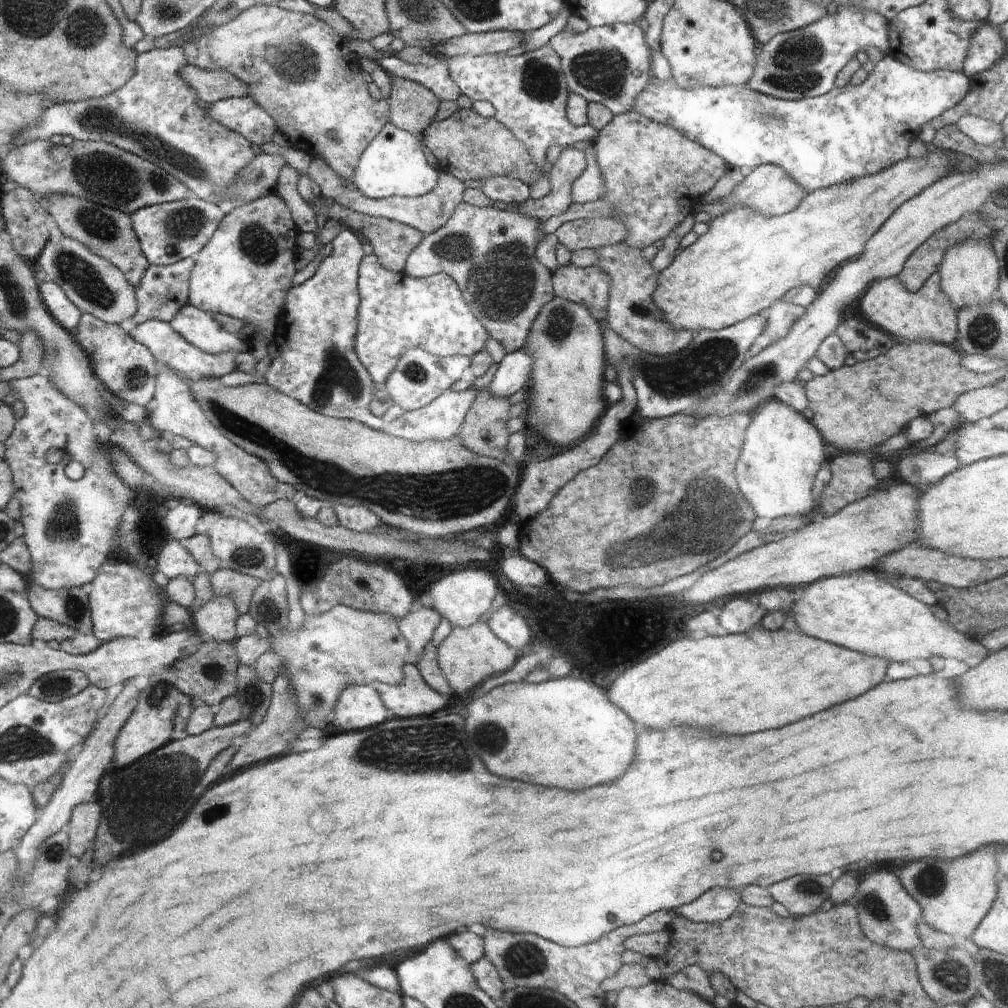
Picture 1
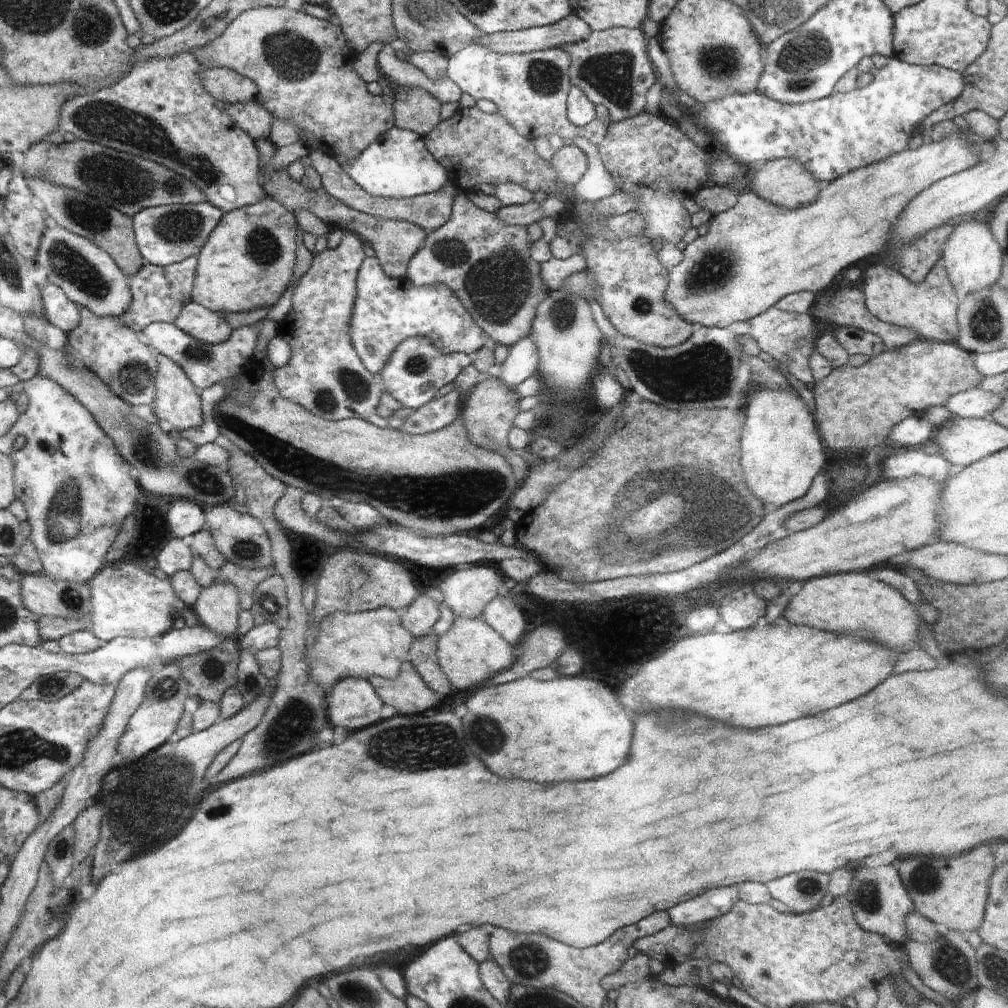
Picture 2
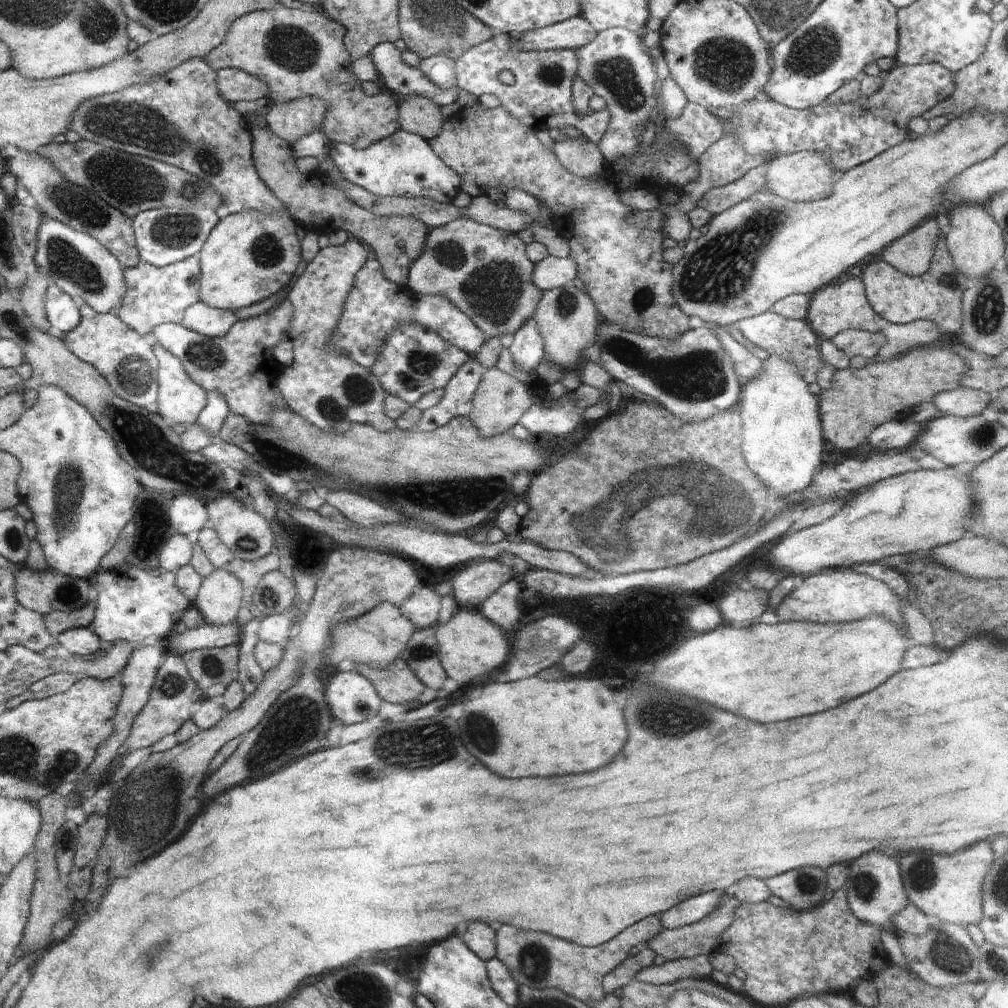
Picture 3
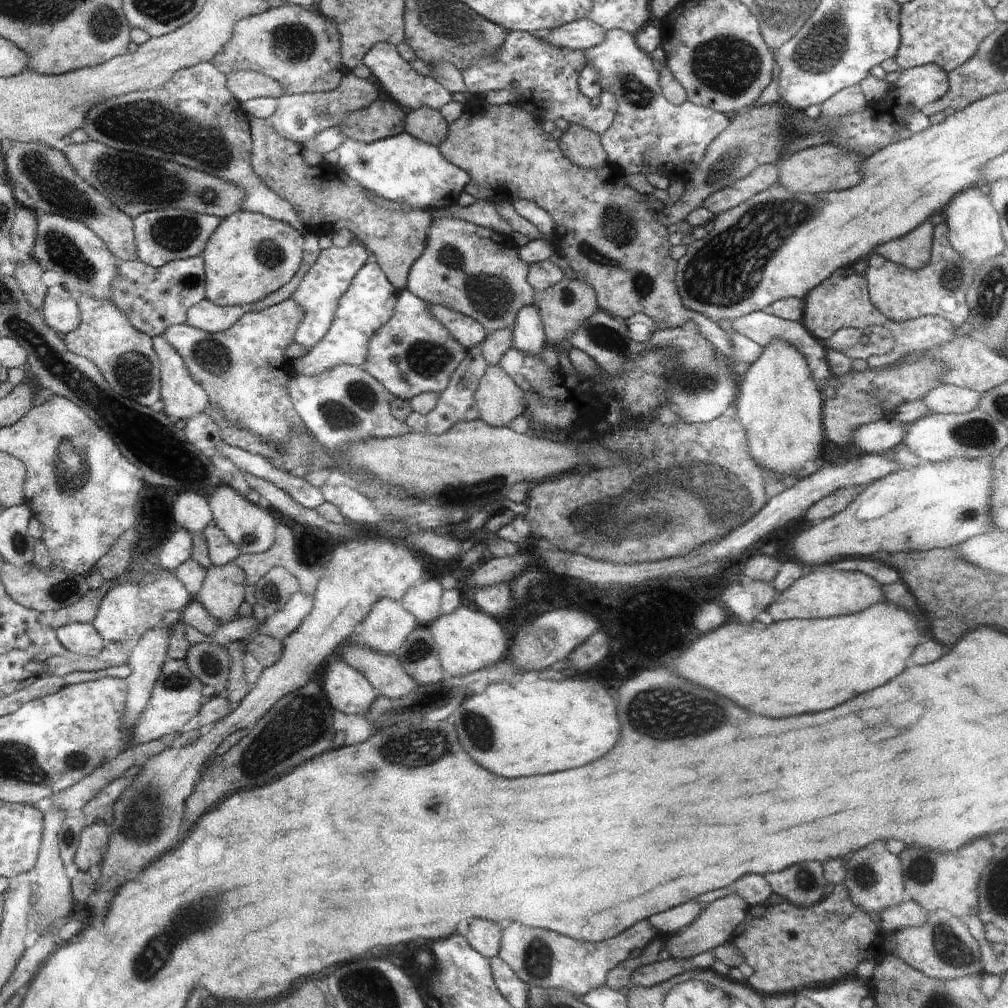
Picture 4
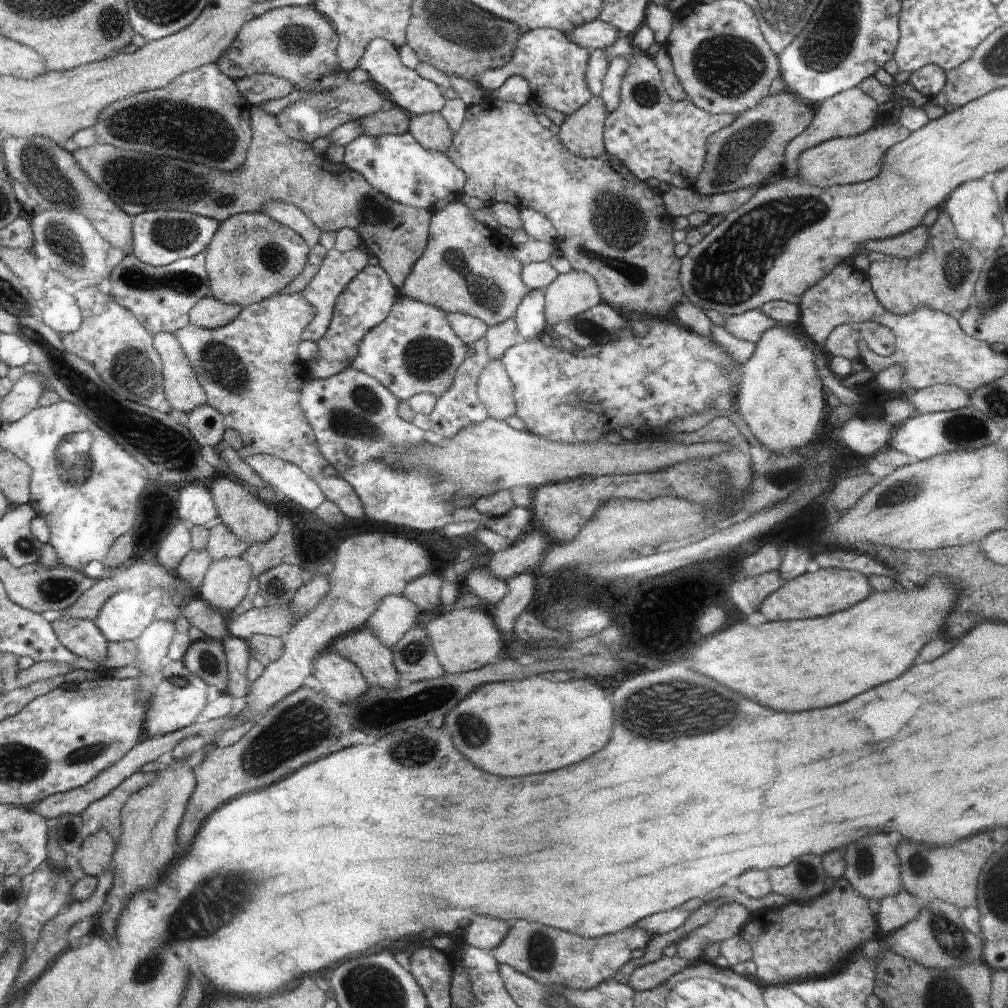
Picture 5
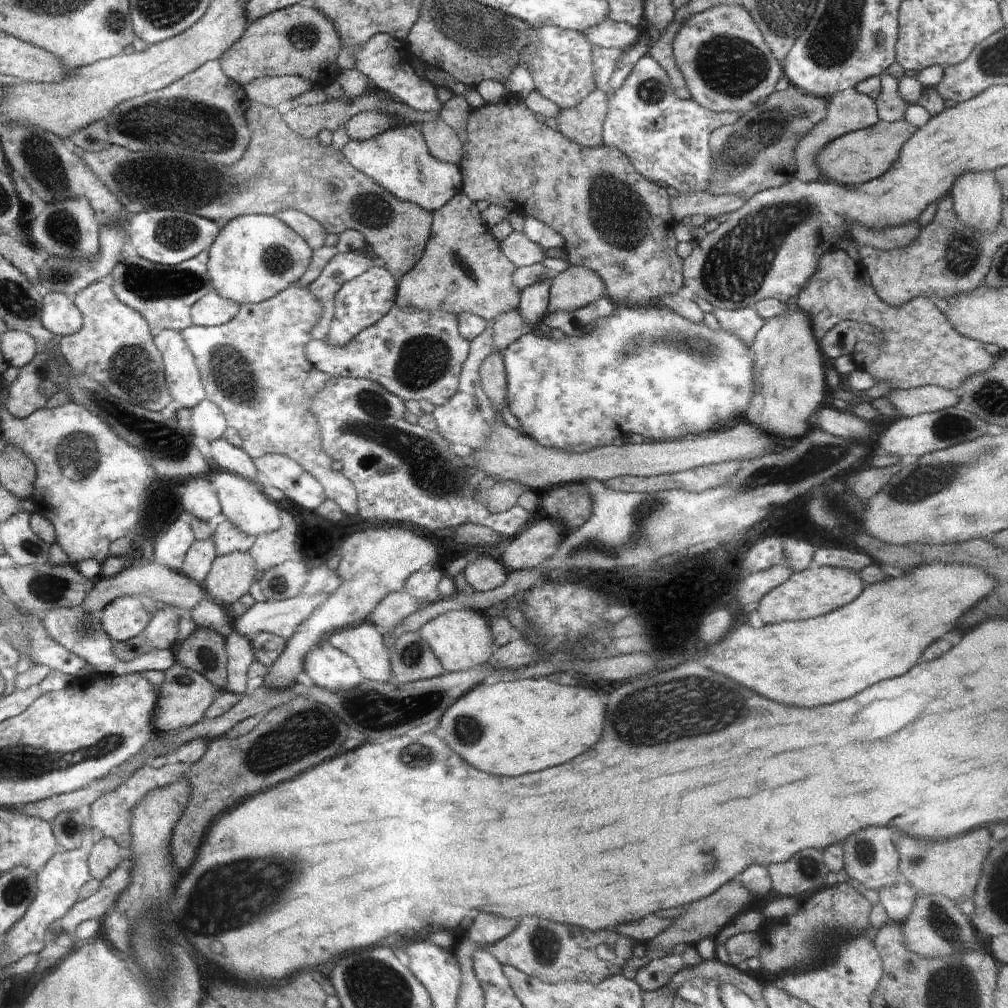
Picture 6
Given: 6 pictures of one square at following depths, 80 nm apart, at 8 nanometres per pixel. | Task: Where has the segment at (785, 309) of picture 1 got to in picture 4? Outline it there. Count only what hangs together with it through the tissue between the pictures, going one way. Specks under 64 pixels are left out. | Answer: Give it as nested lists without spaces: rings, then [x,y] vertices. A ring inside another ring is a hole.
[[[763,311],[752,312],[746,316],[742,316],[734,322],[732,322],[734,330],[741,336],[746,336],[749,340],[752,340],[760,347],[768,346],[768,342],[780,338],[784,342],[788,342],[790,346],[794,346],[794,350],[798,350],[804,358],[806,358],[806,364],[810,368],[810,374],[814,380],[827,381],[830,378],[834,379],[834,375],[830,372],[829,366],[826,360],[826,347],[825,343],[818,341],[802,324],[802,322],[788,321],[772,314],[767,314]]]

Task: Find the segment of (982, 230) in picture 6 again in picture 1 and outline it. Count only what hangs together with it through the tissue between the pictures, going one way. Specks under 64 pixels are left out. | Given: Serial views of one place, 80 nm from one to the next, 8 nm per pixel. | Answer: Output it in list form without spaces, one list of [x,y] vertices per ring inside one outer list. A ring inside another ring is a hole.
[[[966,239],[948,248],[938,271],[941,276],[942,290],[948,295],[957,312],[962,307],[986,304],[997,298],[998,258],[996,258],[992,246],[984,239]]]

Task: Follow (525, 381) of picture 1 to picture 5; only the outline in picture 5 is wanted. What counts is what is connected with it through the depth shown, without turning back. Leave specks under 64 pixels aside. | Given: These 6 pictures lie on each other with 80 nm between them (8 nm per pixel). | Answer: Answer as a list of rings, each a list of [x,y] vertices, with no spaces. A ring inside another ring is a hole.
[[[532,290],[524,300],[514,316],[518,334],[524,340],[539,338],[540,334],[547,331],[545,321],[545,295],[543,290]]]

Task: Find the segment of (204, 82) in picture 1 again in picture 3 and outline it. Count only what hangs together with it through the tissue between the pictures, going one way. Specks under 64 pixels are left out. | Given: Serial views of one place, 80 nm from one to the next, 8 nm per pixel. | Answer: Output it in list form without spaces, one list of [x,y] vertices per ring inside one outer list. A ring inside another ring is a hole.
[[[225,68],[216,70],[217,84],[226,102],[246,102],[246,100],[258,100],[271,94],[269,86],[257,76],[248,74],[246,71]]]

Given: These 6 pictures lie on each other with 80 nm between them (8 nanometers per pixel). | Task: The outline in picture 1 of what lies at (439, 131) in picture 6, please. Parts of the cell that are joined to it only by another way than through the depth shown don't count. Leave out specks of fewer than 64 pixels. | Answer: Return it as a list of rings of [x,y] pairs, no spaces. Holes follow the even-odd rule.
[[[391,78],[389,99],[390,120],[399,129],[421,137],[439,111],[441,100],[423,84]]]

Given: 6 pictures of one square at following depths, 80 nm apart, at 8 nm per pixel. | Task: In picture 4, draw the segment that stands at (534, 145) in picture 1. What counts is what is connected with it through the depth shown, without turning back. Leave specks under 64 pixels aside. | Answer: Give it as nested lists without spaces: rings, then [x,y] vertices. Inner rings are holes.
[[[508,31],[502,48],[490,56],[482,56],[470,68],[462,70],[464,86],[474,95],[483,92],[508,90],[512,82],[518,84],[519,100],[513,102],[516,108],[522,108],[538,122],[542,119],[566,119],[571,124],[580,124],[592,134],[602,135],[616,116],[618,104],[614,96],[601,90],[601,104],[597,108],[590,105],[590,100],[578,92],[578,74],[585,68],[584,51],[568,48],[556,48],[528,32]]]

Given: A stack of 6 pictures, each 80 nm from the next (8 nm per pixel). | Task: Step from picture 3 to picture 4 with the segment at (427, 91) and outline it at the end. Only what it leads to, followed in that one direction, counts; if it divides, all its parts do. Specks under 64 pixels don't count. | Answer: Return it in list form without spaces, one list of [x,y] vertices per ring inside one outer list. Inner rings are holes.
[[[378,43],[366,56],[362,58],[361,64],[370,68],[372,76],[380,82],[380,86],[392,96],[395,102],[404,110],[412,110],[418,106],[430,106],[430,108],[443,108],[448,102],[452,101],[452,93],[447,92],[436,80],[430,76],[417,74],[410,63],[406,62],[398,53],[396,46],[388,43]]]

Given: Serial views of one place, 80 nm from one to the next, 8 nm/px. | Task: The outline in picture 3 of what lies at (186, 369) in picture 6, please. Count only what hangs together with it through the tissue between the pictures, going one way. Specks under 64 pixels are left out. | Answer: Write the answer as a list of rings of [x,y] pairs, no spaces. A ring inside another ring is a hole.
[[[154,343],[154,352],[161,364],[157,372],[160,384],[158,414],[172,426],[192,424],[206,406],[207,392],[190,378],[180,359],[160,343]]]

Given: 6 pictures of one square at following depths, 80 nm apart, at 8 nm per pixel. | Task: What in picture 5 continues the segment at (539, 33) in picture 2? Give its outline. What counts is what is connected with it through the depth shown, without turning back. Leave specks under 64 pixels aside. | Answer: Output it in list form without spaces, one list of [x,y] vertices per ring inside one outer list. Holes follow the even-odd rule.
[[[595,19],[582,24],[582,26],[576,26],[574,30],[566,32],[566,36],[574,44],[578,44],[578,46],[582,46],[582,48],[586,48],[589,51],[602,51],[618,40],[620,31],[610,26],[610,24]]]

